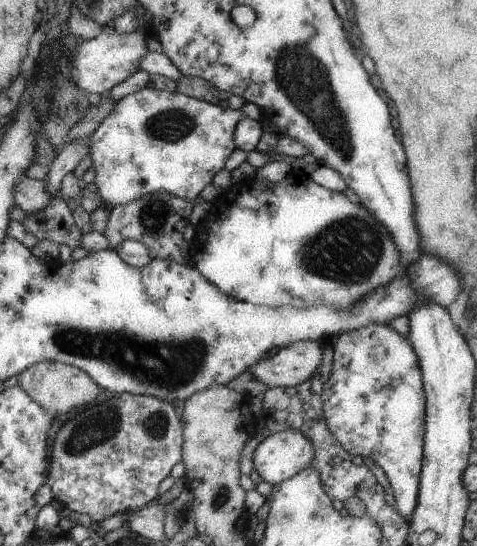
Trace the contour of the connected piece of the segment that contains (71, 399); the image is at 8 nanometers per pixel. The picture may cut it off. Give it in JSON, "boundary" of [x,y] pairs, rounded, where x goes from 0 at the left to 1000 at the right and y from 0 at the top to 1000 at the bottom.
{"boundary":[[[86,661],[63,668],[59,676],[44,679],[40,689],[40,707],[48,709],[71,734],[78,734],[101,751],[113,756],[134,756],[147,753],[159,742],[189,738],[210,723],[214,712],[208,705],[166,672],[155,672],[140,665],[119,661]]]}

